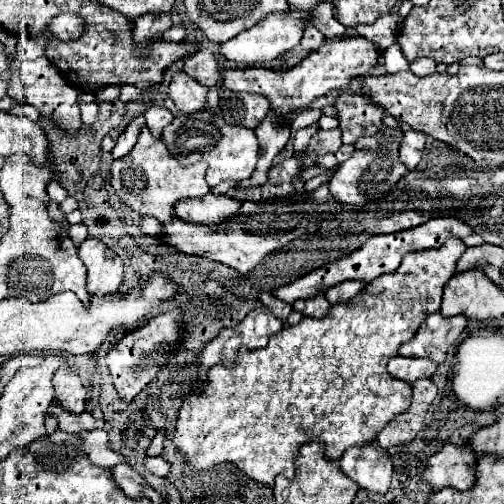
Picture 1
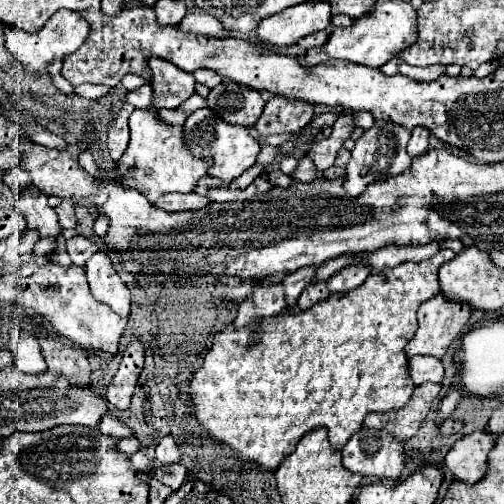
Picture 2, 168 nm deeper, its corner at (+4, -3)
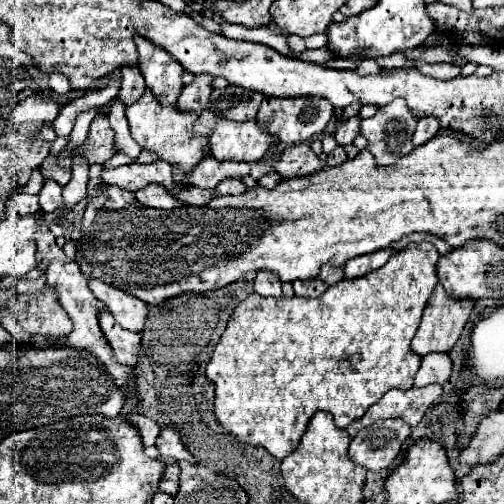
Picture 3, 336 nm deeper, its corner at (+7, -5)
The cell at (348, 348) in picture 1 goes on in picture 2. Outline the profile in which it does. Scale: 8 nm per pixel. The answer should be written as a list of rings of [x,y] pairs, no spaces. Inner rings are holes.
[[[443,248],[431,260],[403,262],[383,272],[369,274],[363,286],[345,294],[331,294],[307,312],[285,318],[263,318],[263,326],[255,334],[253,326],[257,326],[259,320],[241,330],[227,326],[215,336],[203,366],[189,384],[193,416],[207,428],[211,438],[237,450],[243,460],[271,472],[295,450],[301,436],[313,428],[325,426],[331,446],[341,450],[343,444],[359,432],[367,414],[397,410],[409,402],[415,384],[407,374],[405,346],[415,336],[419,306],[439,294],[439,266],[455,256],[453,250]]]

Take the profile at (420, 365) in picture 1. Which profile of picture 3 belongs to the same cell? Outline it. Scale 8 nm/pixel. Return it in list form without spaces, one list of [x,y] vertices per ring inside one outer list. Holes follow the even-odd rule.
[[[428,354],[422,358],[422,366],[414,378],[414,386],[426,386],[426,384],[444,384],[450,378],[452,372],[452,360],[444,354]]]

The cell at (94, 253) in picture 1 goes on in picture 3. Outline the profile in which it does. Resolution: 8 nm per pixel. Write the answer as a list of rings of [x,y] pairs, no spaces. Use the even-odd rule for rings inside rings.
[[[90,280],[88,282],[92,294],[102,300],[110,314],[114,316],[114,320],[126,328],[126,330],[132,330],[132,332],[142,332],[144,330],[144,324],[146,324],[146,316],[148,316],[148,306],[138,300],[136,296],[132,294],[126,294],[124,290],[118,290],[118,288],[112,288],[108,284],[104,284],[102,280]]]

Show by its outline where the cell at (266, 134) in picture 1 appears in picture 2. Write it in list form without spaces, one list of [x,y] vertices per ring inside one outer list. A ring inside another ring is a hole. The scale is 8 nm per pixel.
[[[273,96],[267,100],[263,114],[259,116],[255,128],[257,132],[267,138],[271,134],[283,132],[299,132],[303,130],[313,118],[313,106],[303,100],[289,100],[281,96]]]

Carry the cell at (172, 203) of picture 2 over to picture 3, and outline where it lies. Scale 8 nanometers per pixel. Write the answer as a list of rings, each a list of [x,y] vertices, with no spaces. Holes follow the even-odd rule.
[[[148,184],[146,188],[140,188],[134,192],[136,200],[142,206],[152,206],[152,208],[164,208],[164,210],[172,210],[176,206],[180,206],[180,202],[168,194],[168,190],[160,184]]]

